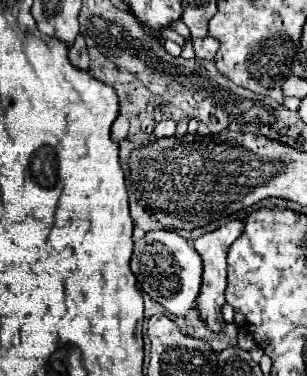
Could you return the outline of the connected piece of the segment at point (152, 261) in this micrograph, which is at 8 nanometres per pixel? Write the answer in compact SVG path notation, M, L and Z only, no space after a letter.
M160 229L160 231L146 233L142 239L134 243L134 255L130 265L140 285L140 291L148 293L166 311L180 315L178 311L184 309L184 315L186 315L194 307L194 301L200 291L200 283L202 283L202 261L196 249L176 231Z

